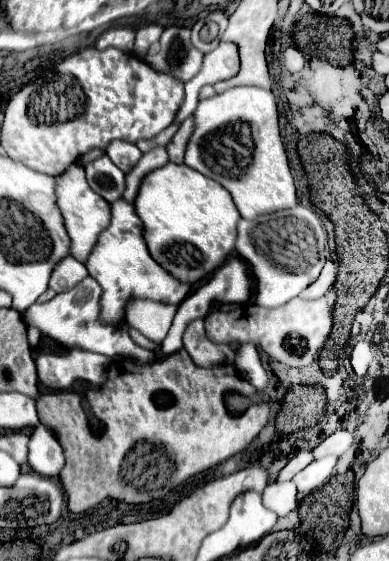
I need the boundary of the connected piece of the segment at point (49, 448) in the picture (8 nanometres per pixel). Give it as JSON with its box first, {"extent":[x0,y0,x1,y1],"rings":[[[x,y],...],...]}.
{"extent":[28,424,64,478],"rings":[[[38,424],[30,434],[28,466],[36,474],[48,476],[48,478],[56,478],[64,466],[62,446],[44,424]]]}

